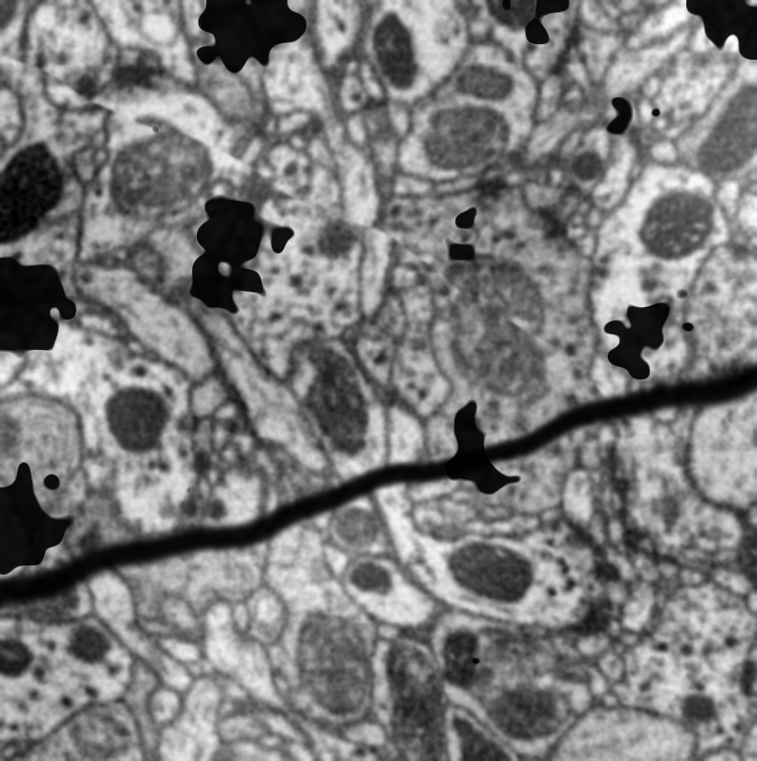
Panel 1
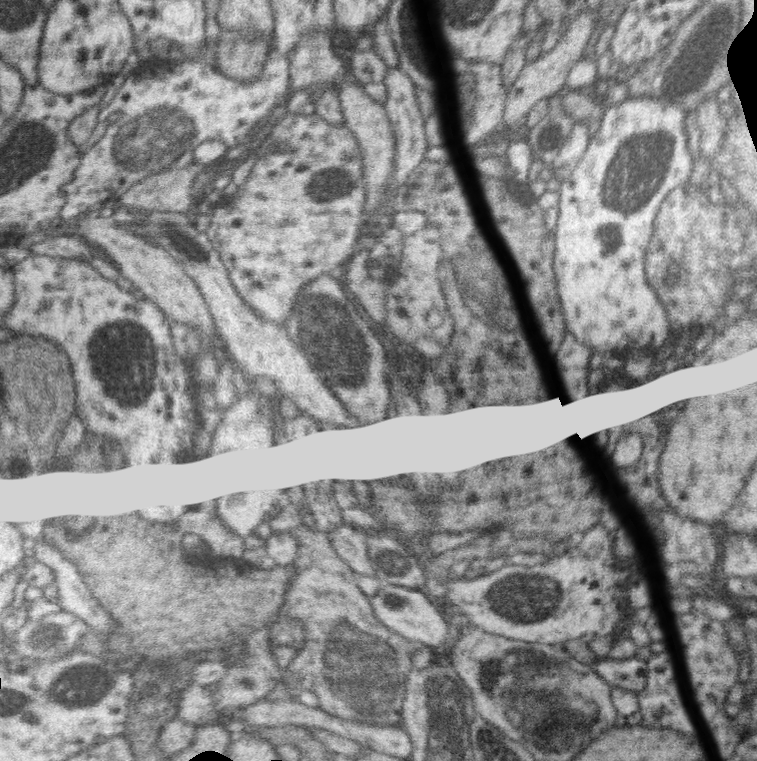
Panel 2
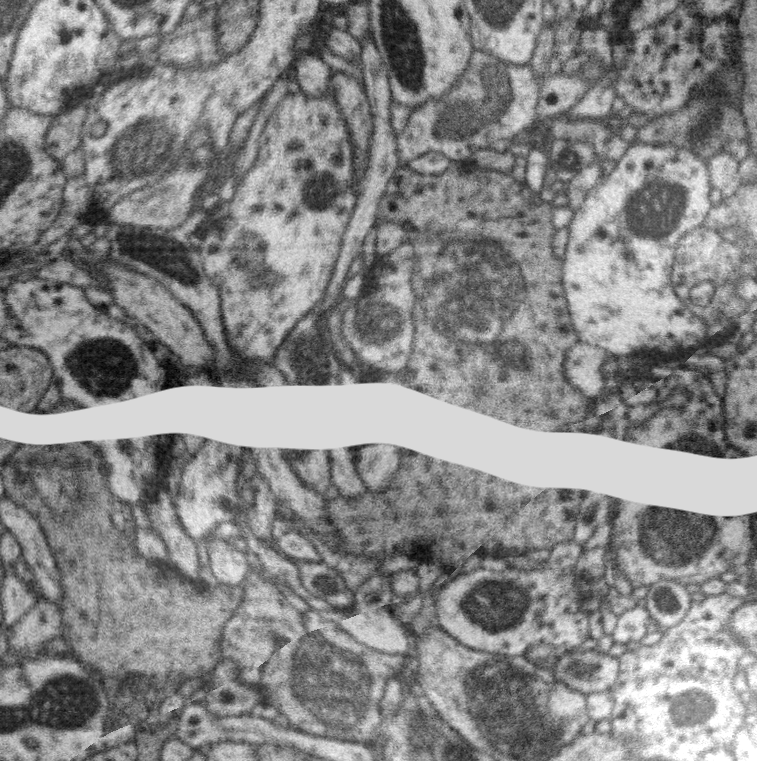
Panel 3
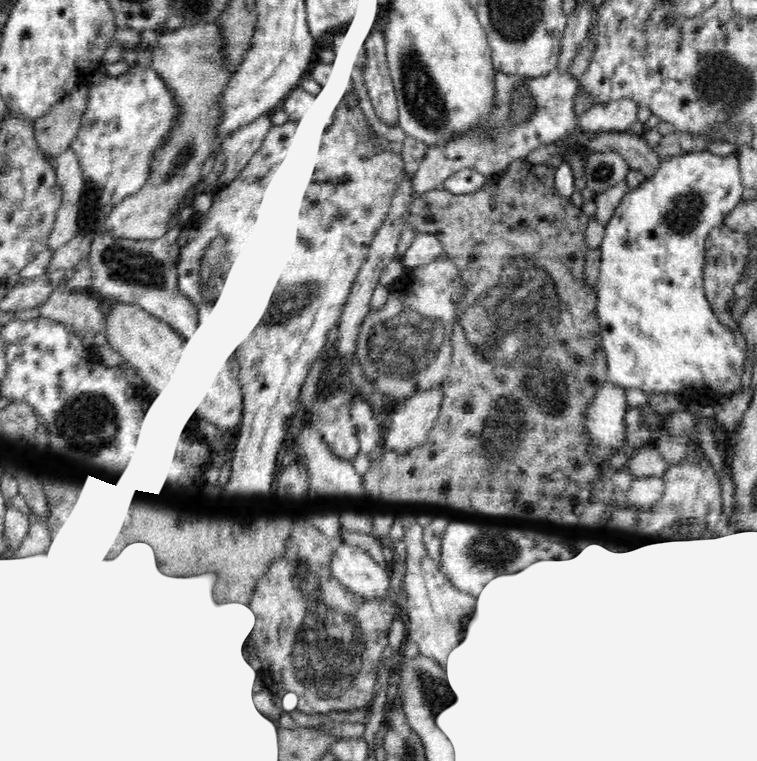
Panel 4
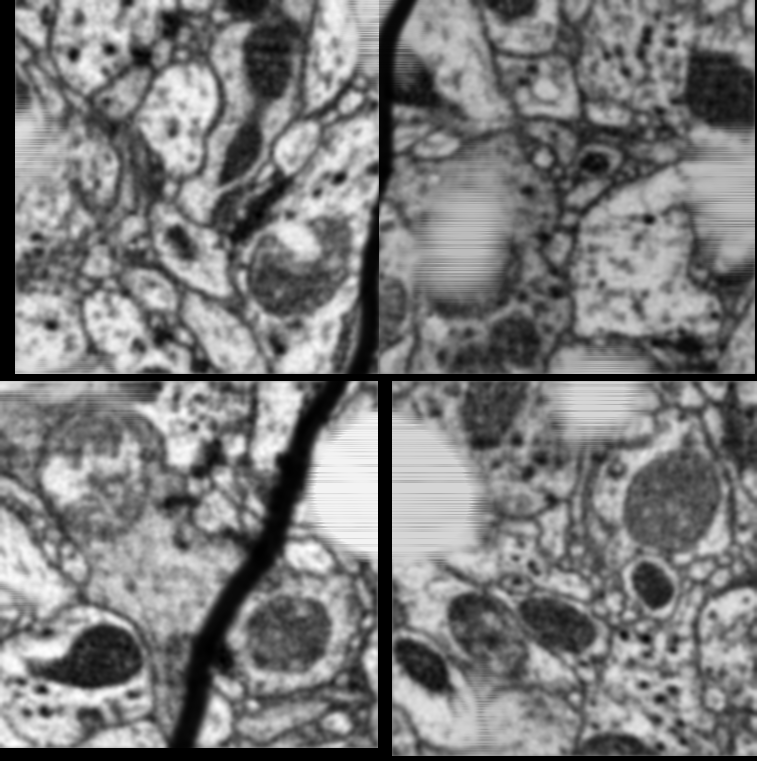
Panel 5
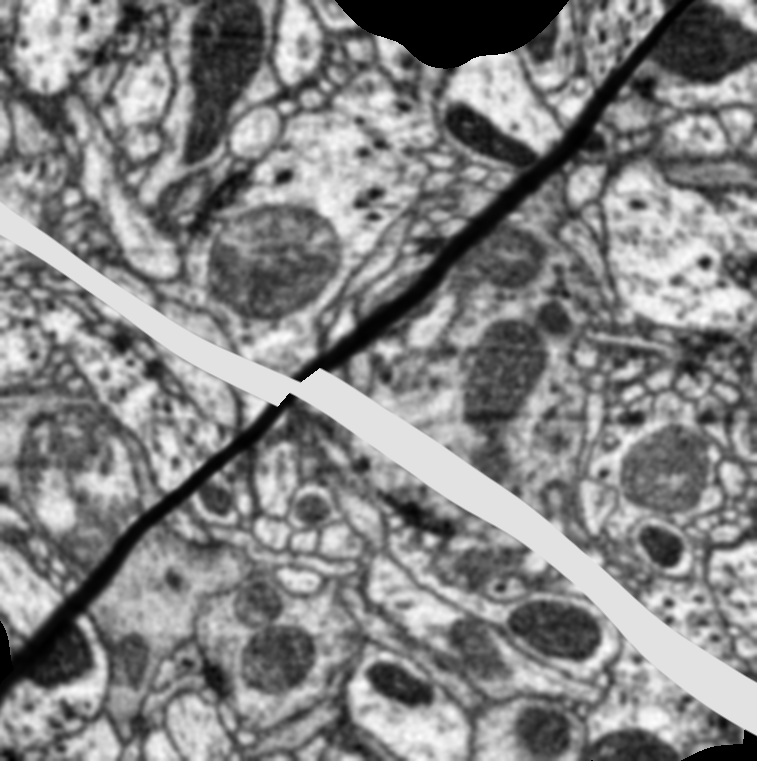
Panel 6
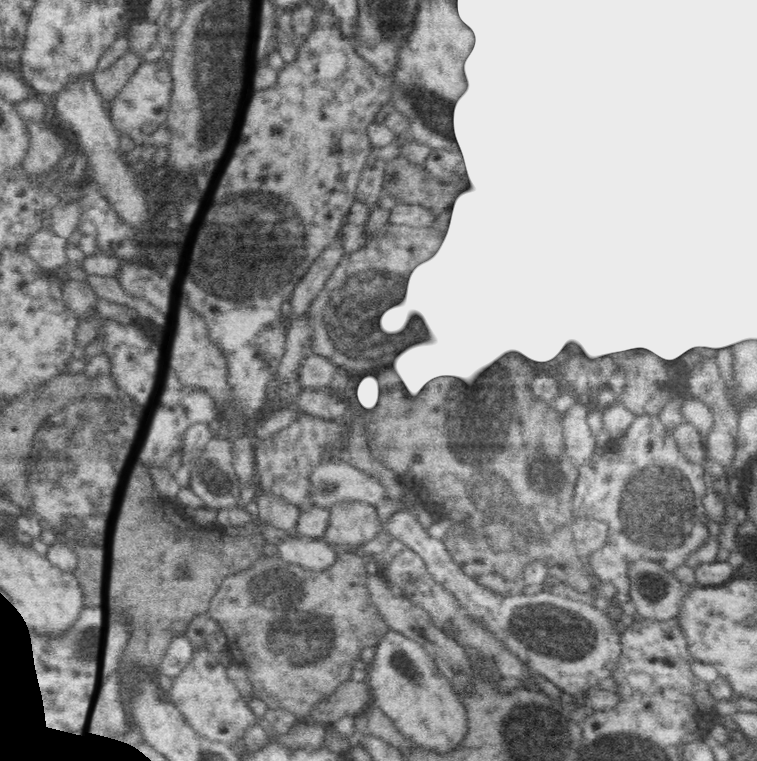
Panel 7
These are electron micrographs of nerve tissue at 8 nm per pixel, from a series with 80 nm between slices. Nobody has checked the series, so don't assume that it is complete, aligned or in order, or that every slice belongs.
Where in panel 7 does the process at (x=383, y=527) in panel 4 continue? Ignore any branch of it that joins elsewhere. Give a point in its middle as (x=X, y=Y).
(x=354, y=523)

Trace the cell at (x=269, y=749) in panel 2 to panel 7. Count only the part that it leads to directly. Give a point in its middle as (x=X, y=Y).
(x=210, y=703)

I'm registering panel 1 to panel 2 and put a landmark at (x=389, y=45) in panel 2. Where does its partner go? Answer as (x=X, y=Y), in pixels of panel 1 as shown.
(x=364, y=66)

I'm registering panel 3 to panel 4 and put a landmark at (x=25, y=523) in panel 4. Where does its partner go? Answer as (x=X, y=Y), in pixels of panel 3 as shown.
(x=28, y=583)

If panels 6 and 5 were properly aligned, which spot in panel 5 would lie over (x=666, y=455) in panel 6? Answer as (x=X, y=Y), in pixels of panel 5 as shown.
(x=672, y=481)

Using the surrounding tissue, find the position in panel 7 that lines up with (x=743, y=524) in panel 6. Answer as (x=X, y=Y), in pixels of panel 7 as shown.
(x=734, y=567)

